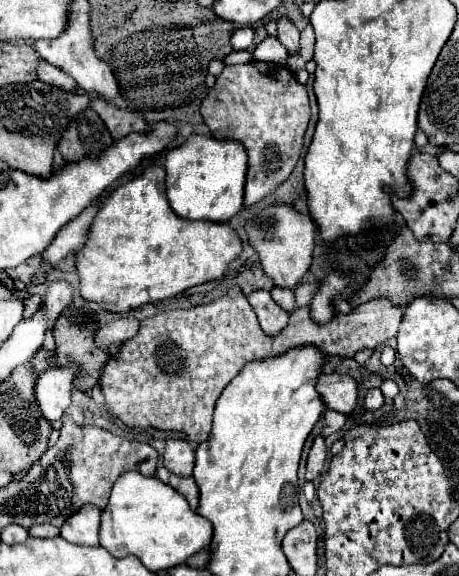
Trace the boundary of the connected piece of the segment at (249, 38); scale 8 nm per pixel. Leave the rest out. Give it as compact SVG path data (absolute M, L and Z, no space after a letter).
M239 28L239 30L235 30L235 34L231 36L231 44L233 44L235 50L247 50L247 48L251 48L251 44L253 44L253 36L255 36L253 28Z

